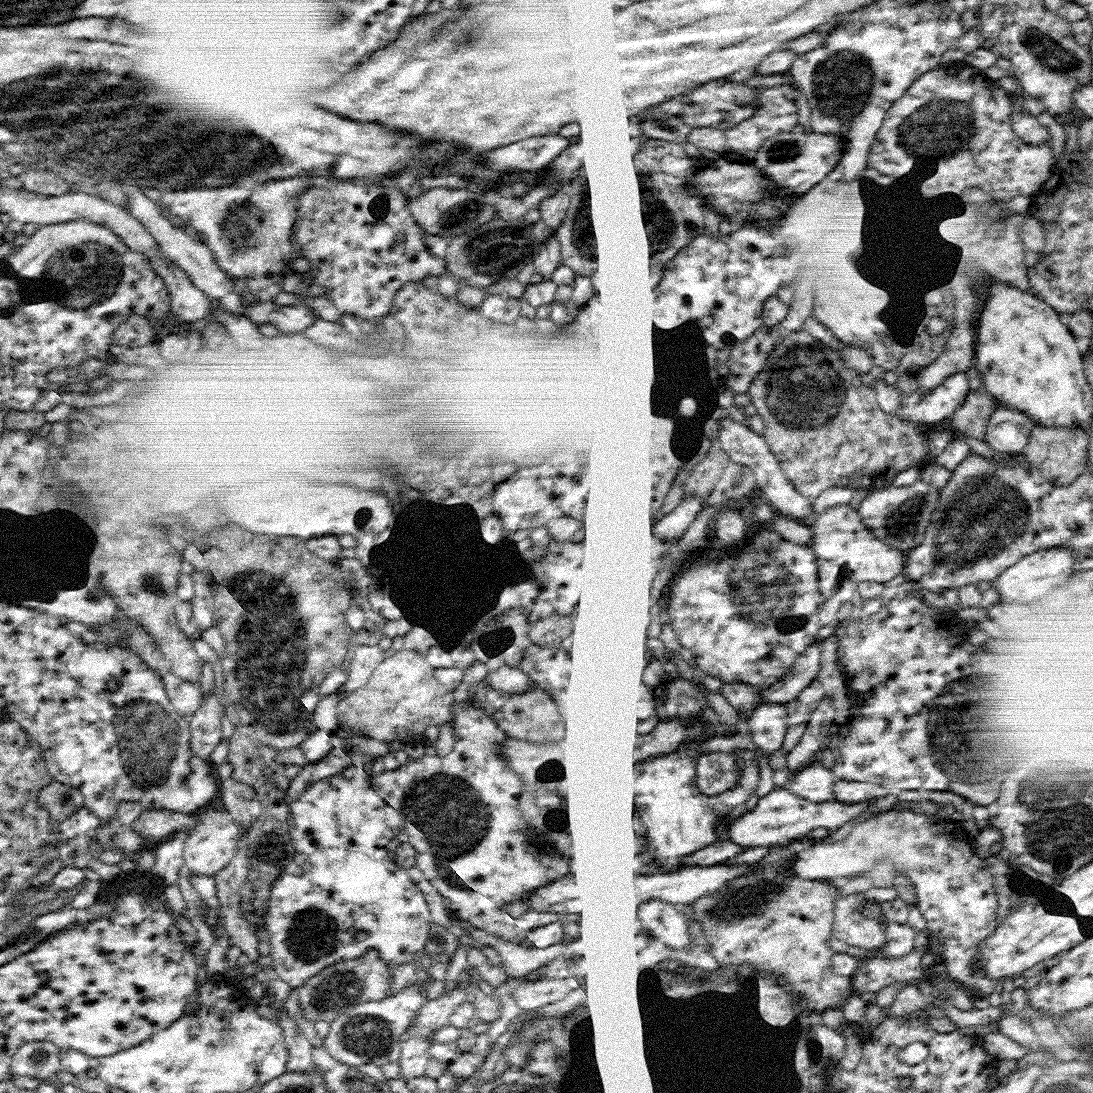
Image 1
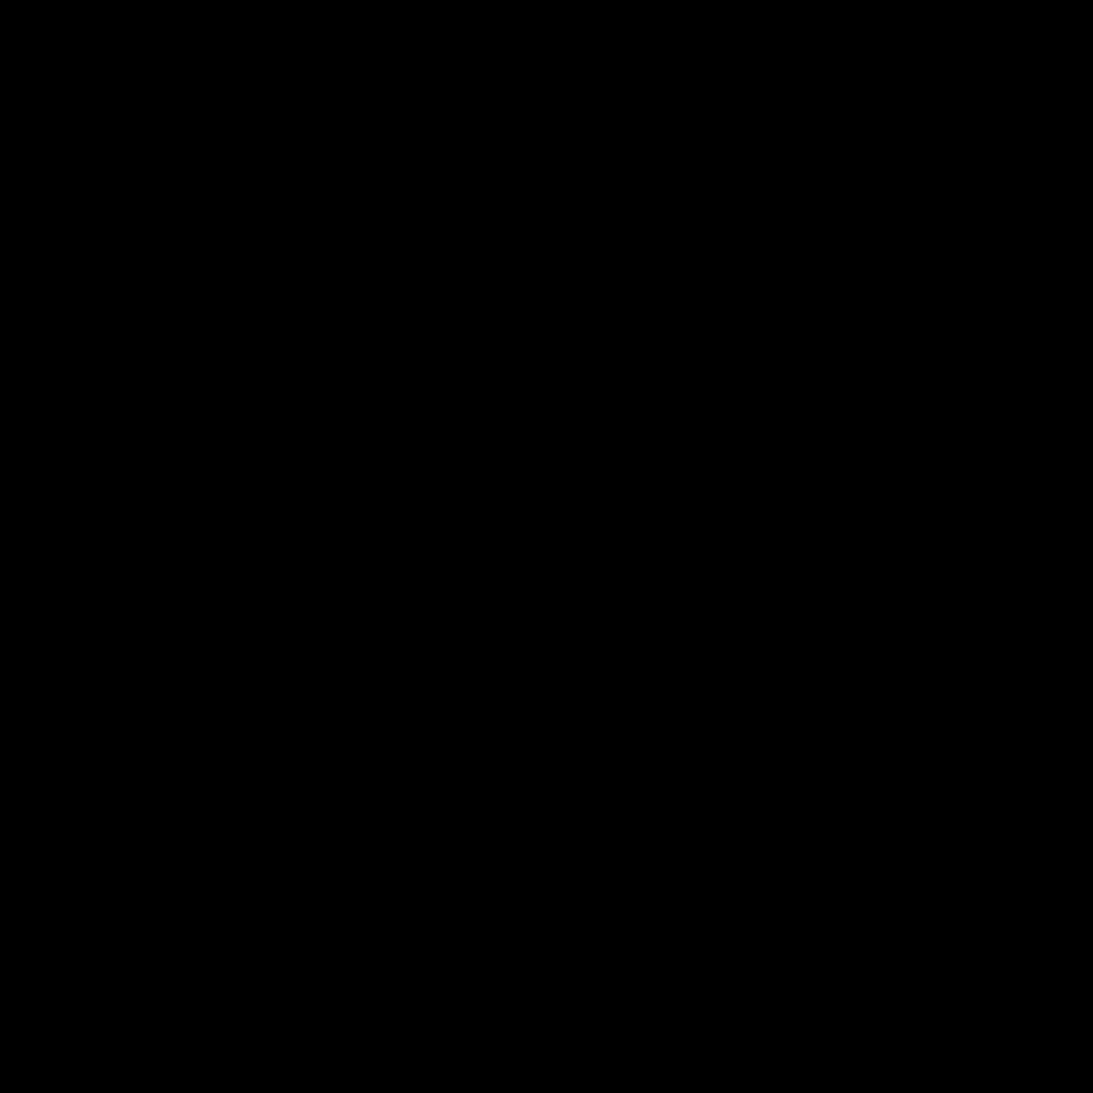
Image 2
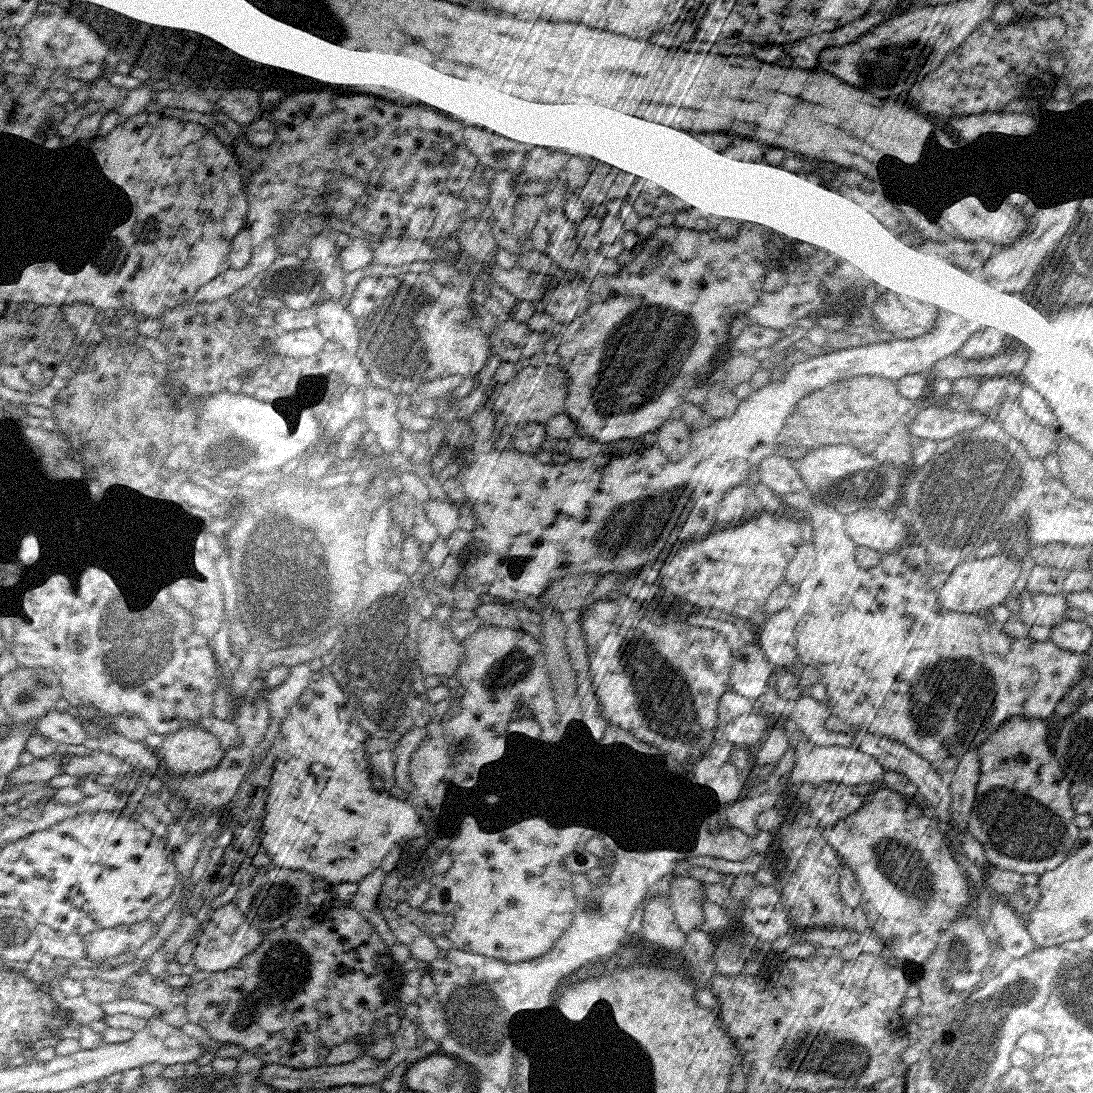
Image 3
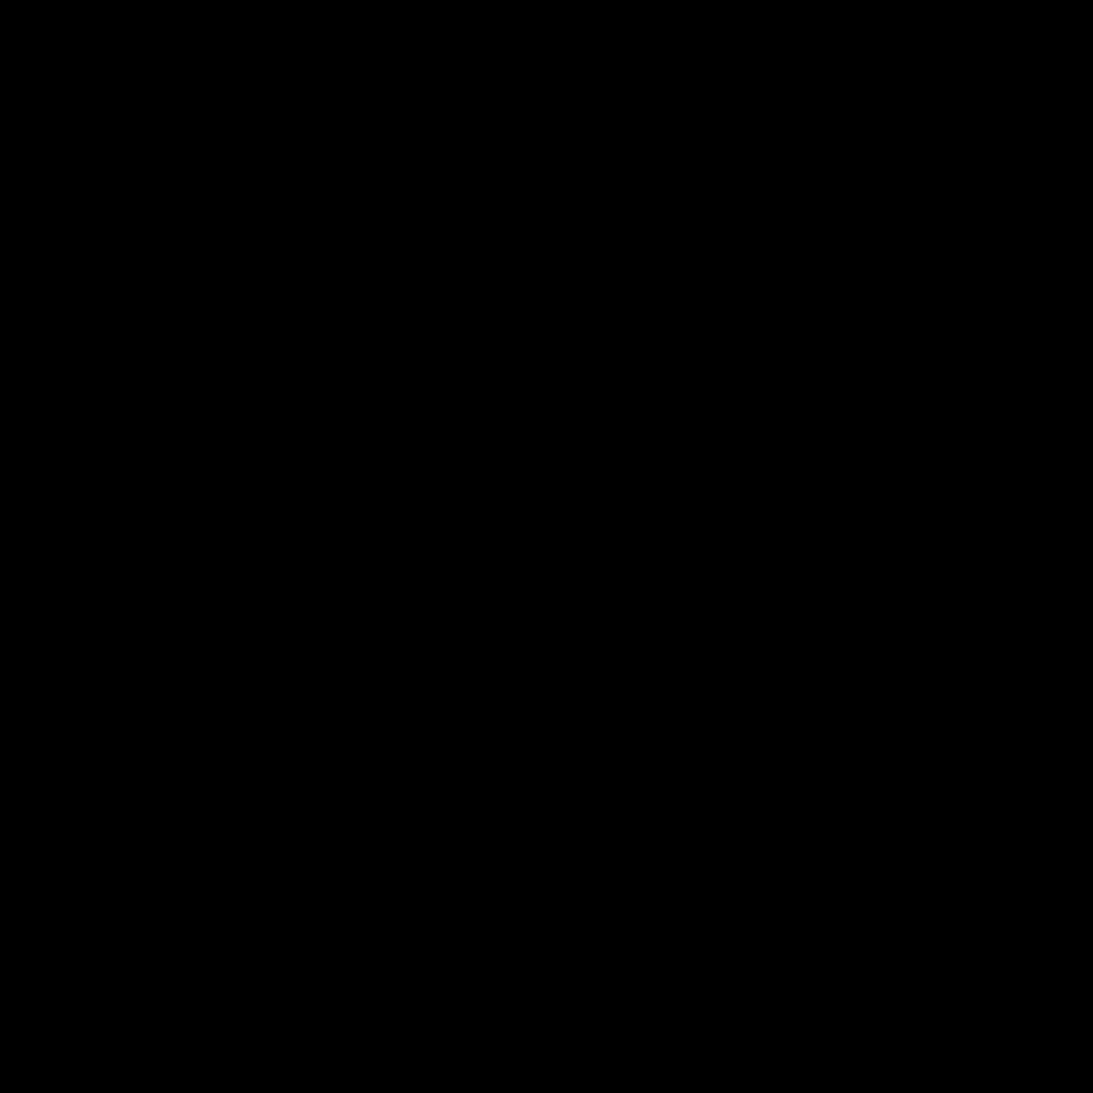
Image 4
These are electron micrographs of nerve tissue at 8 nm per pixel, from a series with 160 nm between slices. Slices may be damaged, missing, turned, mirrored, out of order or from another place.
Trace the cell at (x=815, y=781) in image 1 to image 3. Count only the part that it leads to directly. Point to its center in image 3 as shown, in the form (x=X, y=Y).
(x=749, y=730)

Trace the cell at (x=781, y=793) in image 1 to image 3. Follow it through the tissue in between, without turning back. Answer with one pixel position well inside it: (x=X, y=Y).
(x=848, y=766)

